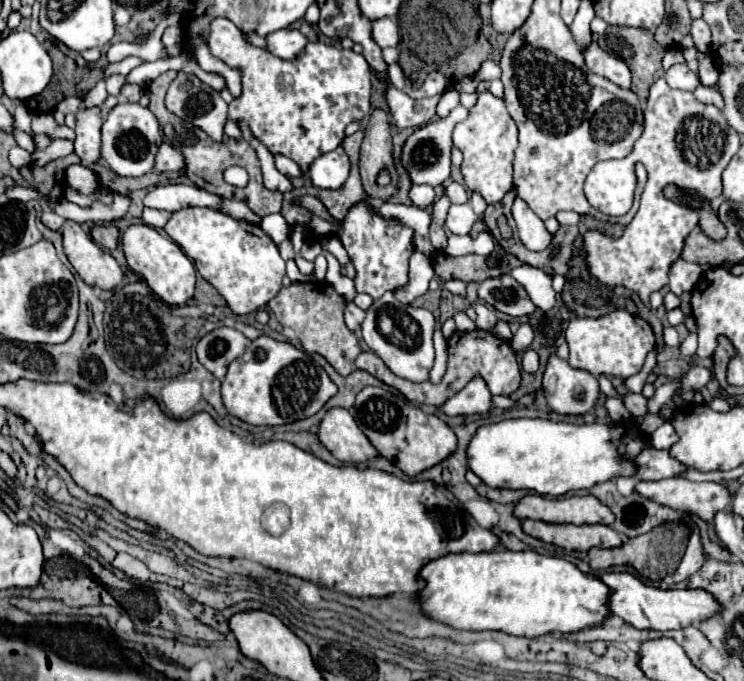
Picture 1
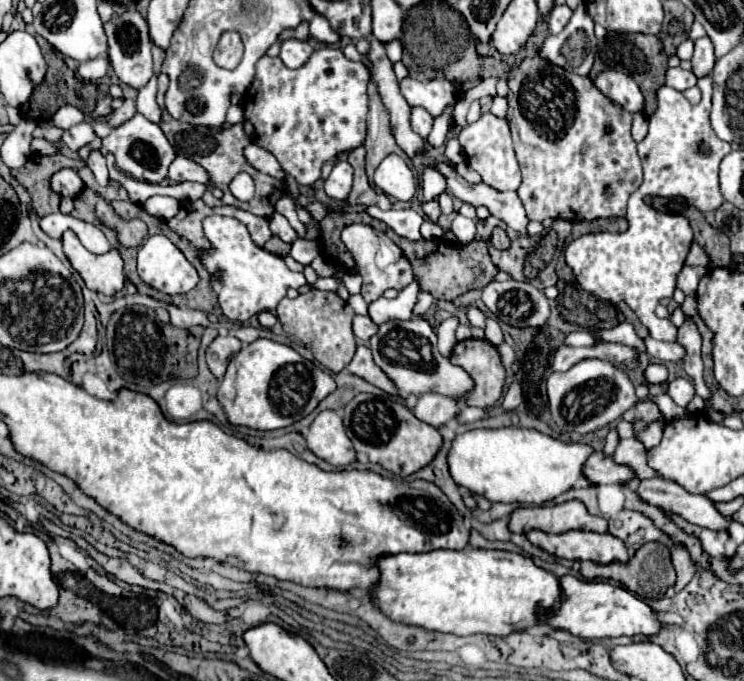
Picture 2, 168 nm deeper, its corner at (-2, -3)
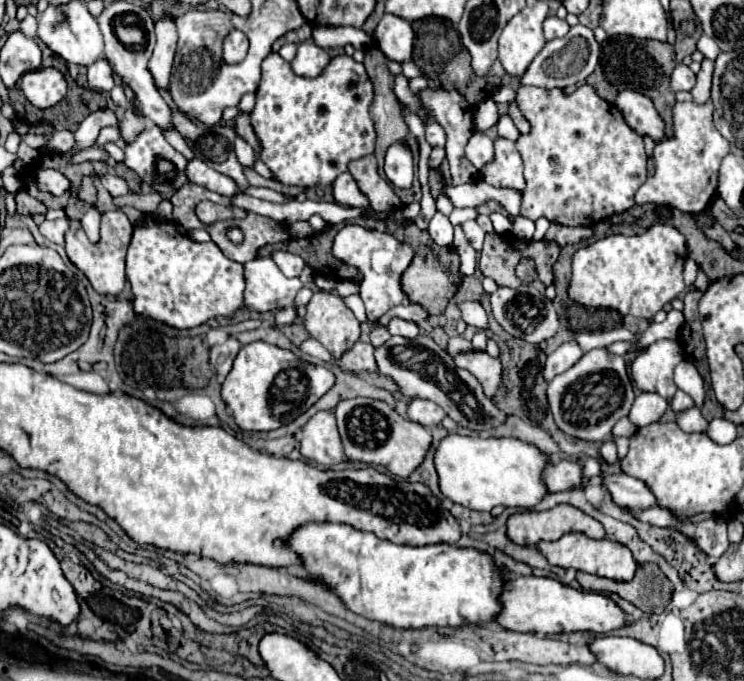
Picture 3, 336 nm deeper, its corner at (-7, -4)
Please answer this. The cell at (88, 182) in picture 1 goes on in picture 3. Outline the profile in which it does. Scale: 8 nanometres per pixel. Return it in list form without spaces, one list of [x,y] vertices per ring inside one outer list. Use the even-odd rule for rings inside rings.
[[[39,168],[39,170],[35,170],[33,178],[35,178],[35,184],[41,192],[51,192],[53,196],[61,196],[63,192],[69,190],[67,178],[63,174],[59,174],[57,170]]]

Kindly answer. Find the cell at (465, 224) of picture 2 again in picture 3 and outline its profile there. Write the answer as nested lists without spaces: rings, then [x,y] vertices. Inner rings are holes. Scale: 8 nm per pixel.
[[[469,220],[469,222],[465,222],[465,224],[463,224],[463,230],[465,230],[465,234],[467,234],[467,238],[469,238],[471,246],[479,252],[479,250],[481,250],[481,246],[483,246],[483,238],[485,238],[485,234],[483,234],[481,226],[479,226],[475,220]]]

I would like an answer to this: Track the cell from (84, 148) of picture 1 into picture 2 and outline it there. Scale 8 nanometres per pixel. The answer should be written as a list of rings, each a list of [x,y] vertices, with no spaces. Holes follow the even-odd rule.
[[[94,149],[94,151],[88,155],[86,163],[88,163],[88,167],[92,169],[96,181],[98,181],[100,185],[108,185],[108,181],[110,181],[110,179],[108,179],[108,167],[106,167],[106,159],[104,159],[104,155],[100,153],[100,149]]]

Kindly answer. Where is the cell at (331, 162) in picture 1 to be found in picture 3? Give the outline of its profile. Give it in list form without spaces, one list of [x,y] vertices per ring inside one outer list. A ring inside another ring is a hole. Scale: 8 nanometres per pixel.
[[[349,172],[341,174],[335,180],[335,184],[333,184],[333,196],[335,196],[335,202],[341,204],[341,206],[349,206],[349,208],[365,208],[365,206],[369,206],[367,196],[357,188],[357,184],[351,178]]]

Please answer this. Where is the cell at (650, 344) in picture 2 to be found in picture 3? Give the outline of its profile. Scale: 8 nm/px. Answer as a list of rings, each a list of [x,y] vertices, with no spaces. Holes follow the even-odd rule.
[[[617,328],[617,330],[611,330],[611,332],[577,332],[573,336],[573,340],[579,344],[579,348],[583,352],[587,352],[587,350],[593,350],[593,348],[609,346],[609,344],[619,342],[619,340],[635,342],[635,334],[625,330],[625,328]]]

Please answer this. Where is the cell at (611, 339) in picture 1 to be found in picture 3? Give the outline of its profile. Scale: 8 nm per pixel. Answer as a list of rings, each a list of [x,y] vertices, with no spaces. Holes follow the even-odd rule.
[[[575,342],[561,344],[545,360],[545,366],[543,366],[543,378],[545,378],[545,382],[551,382],[557,374],[569,370],[581,356],[583,356],[583,350]]]

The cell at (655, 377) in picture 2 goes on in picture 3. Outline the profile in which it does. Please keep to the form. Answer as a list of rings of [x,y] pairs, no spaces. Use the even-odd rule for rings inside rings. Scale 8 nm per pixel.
[[[657,340],[631,364],[631,380],[641,392],[655,392],[671,400],[677,392],[673,382],[675,366],[685,358],[677,340]]]

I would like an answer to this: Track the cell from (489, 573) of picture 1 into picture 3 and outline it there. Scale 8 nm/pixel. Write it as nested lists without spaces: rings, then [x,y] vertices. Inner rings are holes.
[[[307,522],[293,530],[285,544],[297,552],[303,568],[323,586],[339,596],[339,600],[363,618],[395,626],[395,628],[423,628],[423,626],[475,626],[489,622],[501,610],[499,592],[503,578],[489,554],[475,548],[459,548],[451,544],[409,546],[381,540],[371,532],[355,530],[349,524]]]

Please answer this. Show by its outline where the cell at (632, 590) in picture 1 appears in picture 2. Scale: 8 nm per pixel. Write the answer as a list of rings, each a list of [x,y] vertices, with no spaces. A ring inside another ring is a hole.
[[[574,575],[560,577],[562,589],[566,589],[566,601],[562,601],[562,609],[558,609],[558,617],[550,621],[550,625],[570,631],[582,639],[610,639],[622,635],[656,635],[664,625],[660,621],[662,613],[644,603],[642,597],[634,595],[626,587],[612,585],[608,581],[588,581]]]

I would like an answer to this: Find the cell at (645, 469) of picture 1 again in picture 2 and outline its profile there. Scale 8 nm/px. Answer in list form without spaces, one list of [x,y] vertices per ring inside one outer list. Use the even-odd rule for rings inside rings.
[[[594,451],[586,461],[586,479],[604,485],[604,483],[626,483],[636,477],[636,471],[628,465],[620,465],[614,461],[612,455],[602,451]]]

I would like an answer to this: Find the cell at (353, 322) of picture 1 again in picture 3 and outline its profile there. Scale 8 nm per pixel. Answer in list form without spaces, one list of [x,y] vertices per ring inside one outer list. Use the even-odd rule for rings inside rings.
[[[379,326],[379,328],[371,330],[369,338],[371,338],[371,344],[373,344],[375,348],[379,348],[379,346],[383,346],[383,344],[385,344],[385,342],[391,338],[391,334],[389,334],[389,330],[387,330],[387,328]]]

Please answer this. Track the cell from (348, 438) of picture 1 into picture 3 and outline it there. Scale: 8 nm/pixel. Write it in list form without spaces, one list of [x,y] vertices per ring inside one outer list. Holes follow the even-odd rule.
[[[317,412],[309,418],[309,422],[303,426],[299,452],[301,456],[315,460],[319,464],[345,462],[333,412]]]

